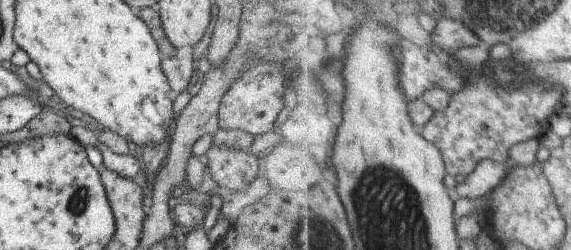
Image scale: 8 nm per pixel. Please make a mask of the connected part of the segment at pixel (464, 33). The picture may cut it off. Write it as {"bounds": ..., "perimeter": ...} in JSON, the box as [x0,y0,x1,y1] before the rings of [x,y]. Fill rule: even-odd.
{"bounds":[432,16,482,52],"perimeter":[[[441,16],[432,31],[432,43],[456,52],[461,48],[480,45],[482,40],[464,21]]]}

